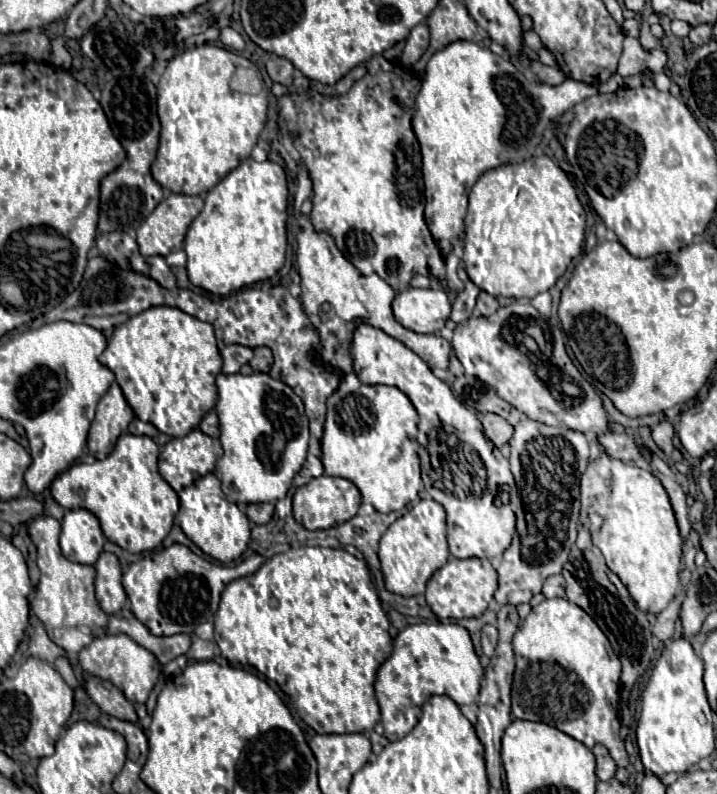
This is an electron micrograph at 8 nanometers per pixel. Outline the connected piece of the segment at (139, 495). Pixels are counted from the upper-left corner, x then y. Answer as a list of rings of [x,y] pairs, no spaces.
[[[129,433],[121,435],[115,445],[115,451],[107,459],[95,461],[91,465],[89,463],[75,463],[65,473],[61,473],[51,485],[51,497],[65,509],[83,509],[85,507],[87,511],[91,511],[99,519],[103,535],[109,541],[117,543],[121,549],[135,553],[135,555],[145,553],[145,551],[153,551],[169,535],[169,531],[173,527],[173,519],[179,511],[179,497],[171,489],[171,485],[167,485],[163,481],[163,477],[159,475],[157,457],[159,457],[159,449],[153,443],[153,439],[135,437]]]

